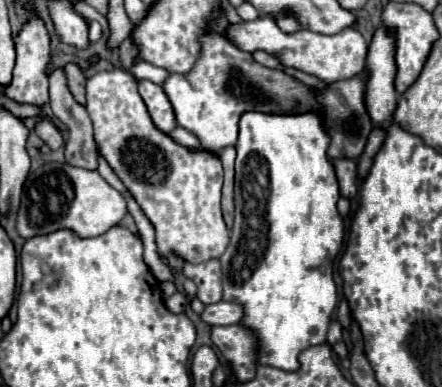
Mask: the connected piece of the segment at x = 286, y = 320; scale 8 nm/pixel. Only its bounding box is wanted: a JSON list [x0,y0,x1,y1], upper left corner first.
[219,112,343,370]

